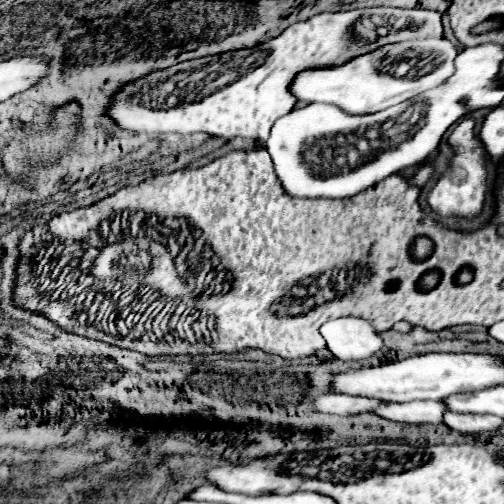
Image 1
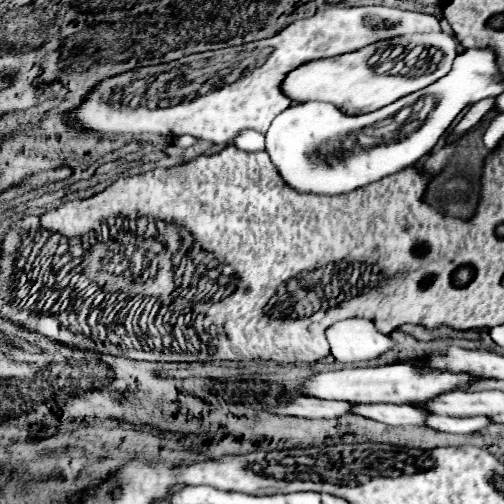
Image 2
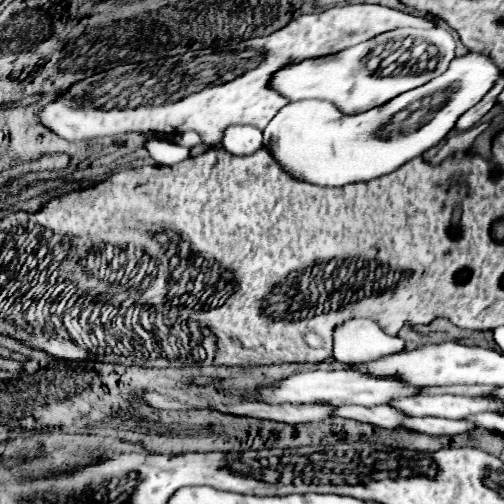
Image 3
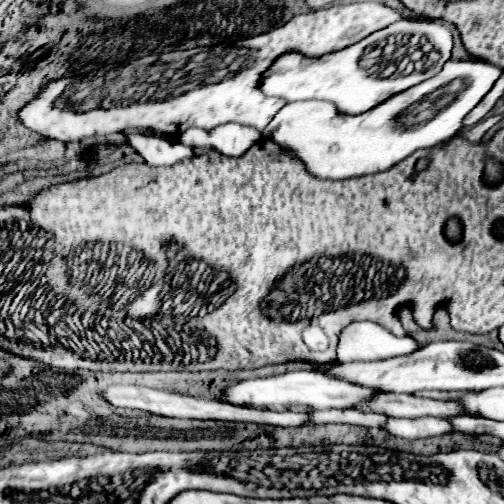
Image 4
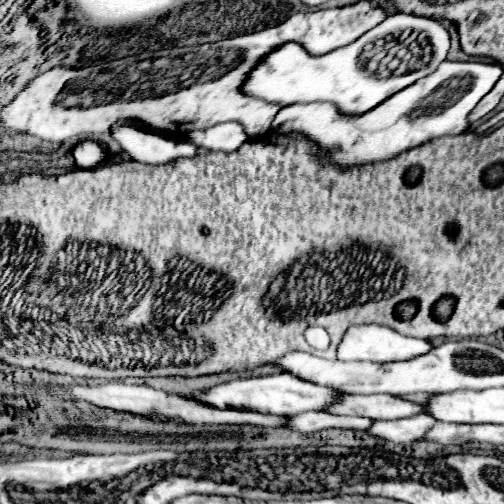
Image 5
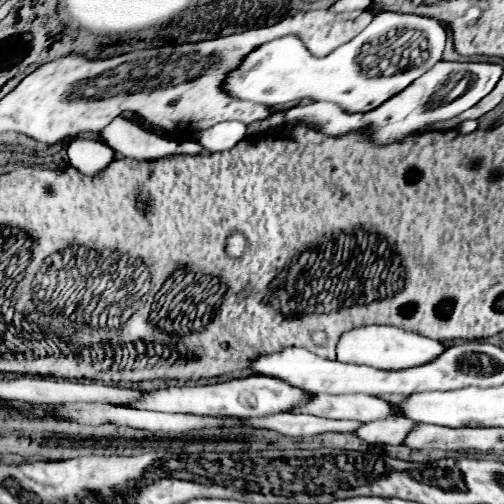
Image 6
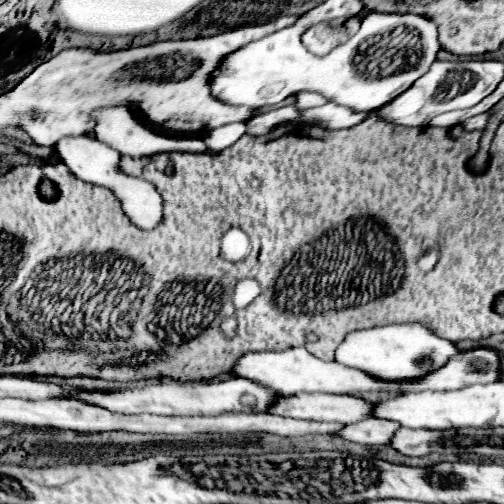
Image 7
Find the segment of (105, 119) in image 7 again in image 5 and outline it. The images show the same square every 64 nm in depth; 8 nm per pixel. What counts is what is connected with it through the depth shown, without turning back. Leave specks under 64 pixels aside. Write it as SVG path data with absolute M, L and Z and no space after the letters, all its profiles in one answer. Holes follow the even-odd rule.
M116 126L112 128L114 140L120 142L124 152L128 152L134 160L144 164L170 164L178 158L194 156L196 146L182 142L182 140L168 140L158 132L148 132L140 128L128 128L128 126Z

